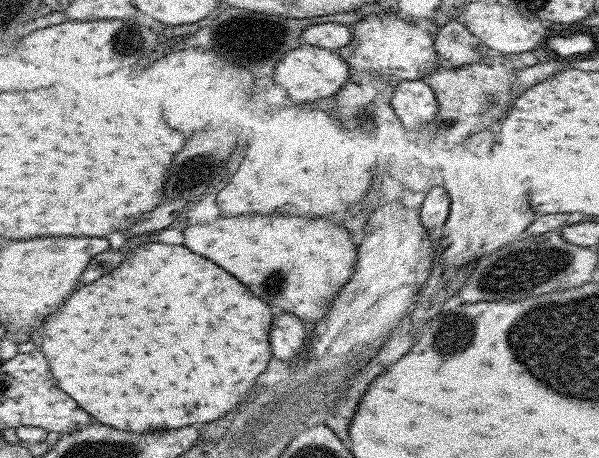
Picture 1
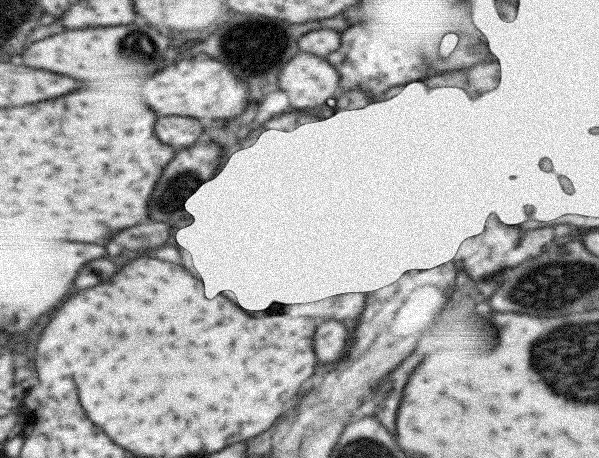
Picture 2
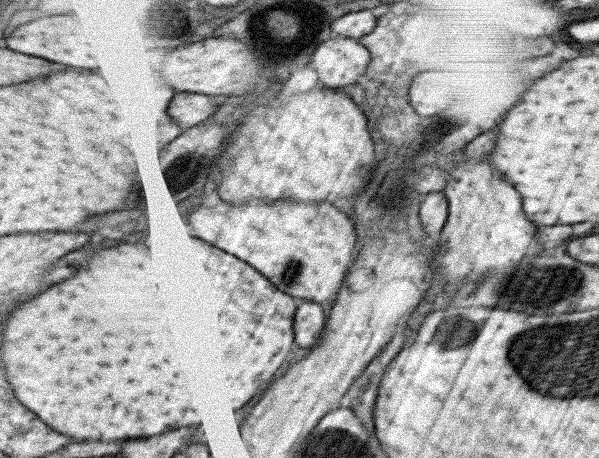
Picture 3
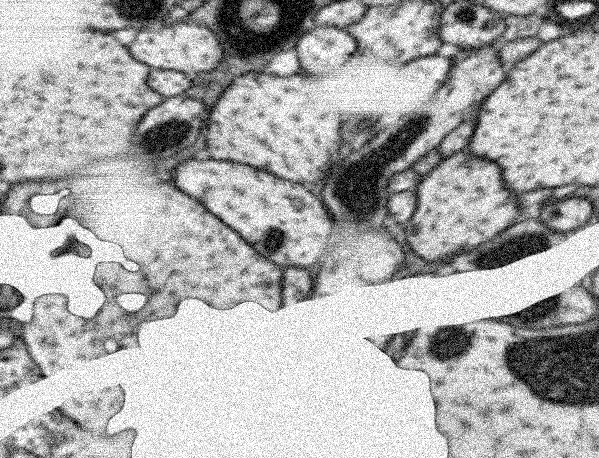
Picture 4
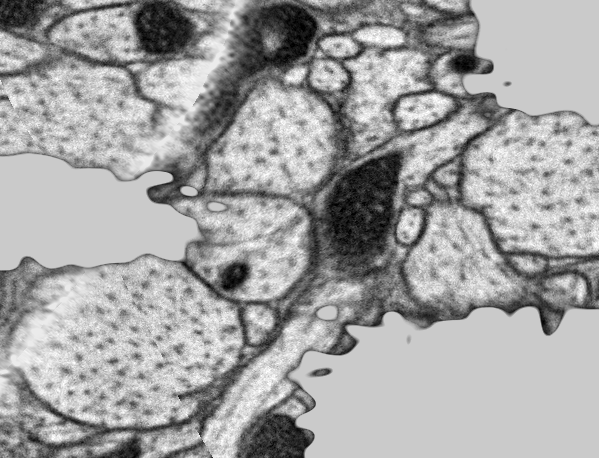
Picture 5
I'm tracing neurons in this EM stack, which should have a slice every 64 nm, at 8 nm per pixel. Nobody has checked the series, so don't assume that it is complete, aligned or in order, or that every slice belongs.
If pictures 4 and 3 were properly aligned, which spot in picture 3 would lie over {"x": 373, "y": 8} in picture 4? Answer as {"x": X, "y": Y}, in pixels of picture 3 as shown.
{"x": 381, "y": 21}

